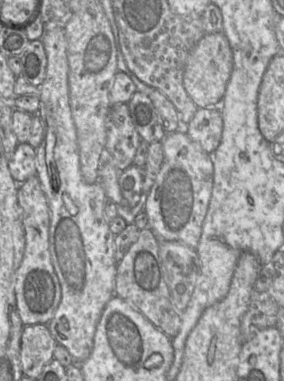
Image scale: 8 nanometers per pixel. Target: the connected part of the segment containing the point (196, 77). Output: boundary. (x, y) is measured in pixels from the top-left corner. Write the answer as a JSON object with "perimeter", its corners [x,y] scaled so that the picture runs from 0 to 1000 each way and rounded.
{"perimeter":[[[785,87],[722,89],[680,123],[655,157],[644,226],[697,283],[761,278],[785,260],[820,181],[820,144]]]}

